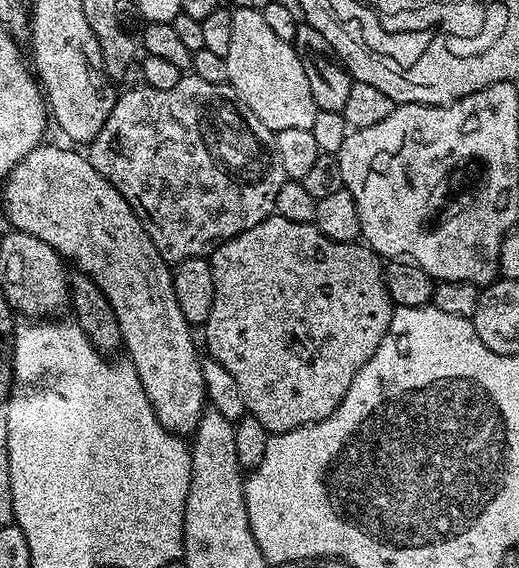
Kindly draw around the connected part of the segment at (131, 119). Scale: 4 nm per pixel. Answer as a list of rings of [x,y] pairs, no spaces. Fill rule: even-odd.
[[[191,73],[181,74],[178,85],[170,89],[154,89],[153,87],[129,87],[117,98],[114,109],[110,117],[106,117],[106,125],[98,133],[98,137],[92,140],[87,148],[86,154],[88,160],[122,193],[122,197],[130,205],[130,209],[138,217],[142,229],[154,241],[154,249],[168,262],[169,265],[175,265],[184,259],[199,259],[201,257],[211,256],[212,251],[218,245],[238,237],[246,229],[254,229],[254,225],[261,223],[263,219],[268,218],[276,210],[276,194],[278,189],[286,182],[282,161],[278,158],[278,149],[276,148],[276,137],[273,131],[266,129],[250,109],[238,97],[234,88],[229,87],[227,83],[215,83],[214,81],[202,81],[202,77]]]

